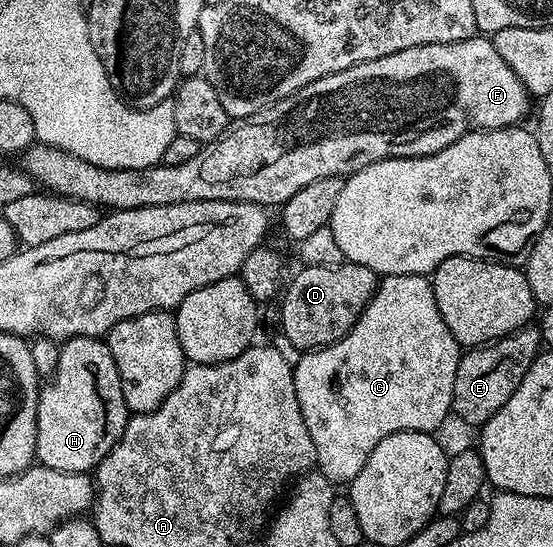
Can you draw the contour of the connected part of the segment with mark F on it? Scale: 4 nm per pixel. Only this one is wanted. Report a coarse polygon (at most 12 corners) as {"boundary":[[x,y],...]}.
{"boundary":[[494,41],[405,48],[232,121],[186,164],[36,141],[36,187],[107,212],[282,207],[318,178],[522,123]]}

